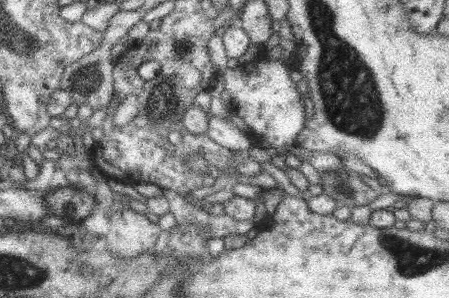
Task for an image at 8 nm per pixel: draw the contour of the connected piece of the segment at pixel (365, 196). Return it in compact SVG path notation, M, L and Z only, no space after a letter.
M340 168L320 173L320 180L323 193L333 198L338 206L368 206L379 194L364 183L357 173Z

